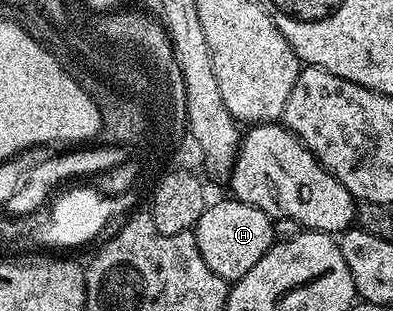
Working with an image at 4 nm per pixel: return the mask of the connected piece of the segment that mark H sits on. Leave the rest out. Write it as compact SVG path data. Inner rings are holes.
M227 197L221 203L209 202L204 208L202 217L198 217L194 228L198 253L202 253L202 261L218 273L218 277L235 281L246 277L264 254L272 248L272 216L266 214L241 199Z

